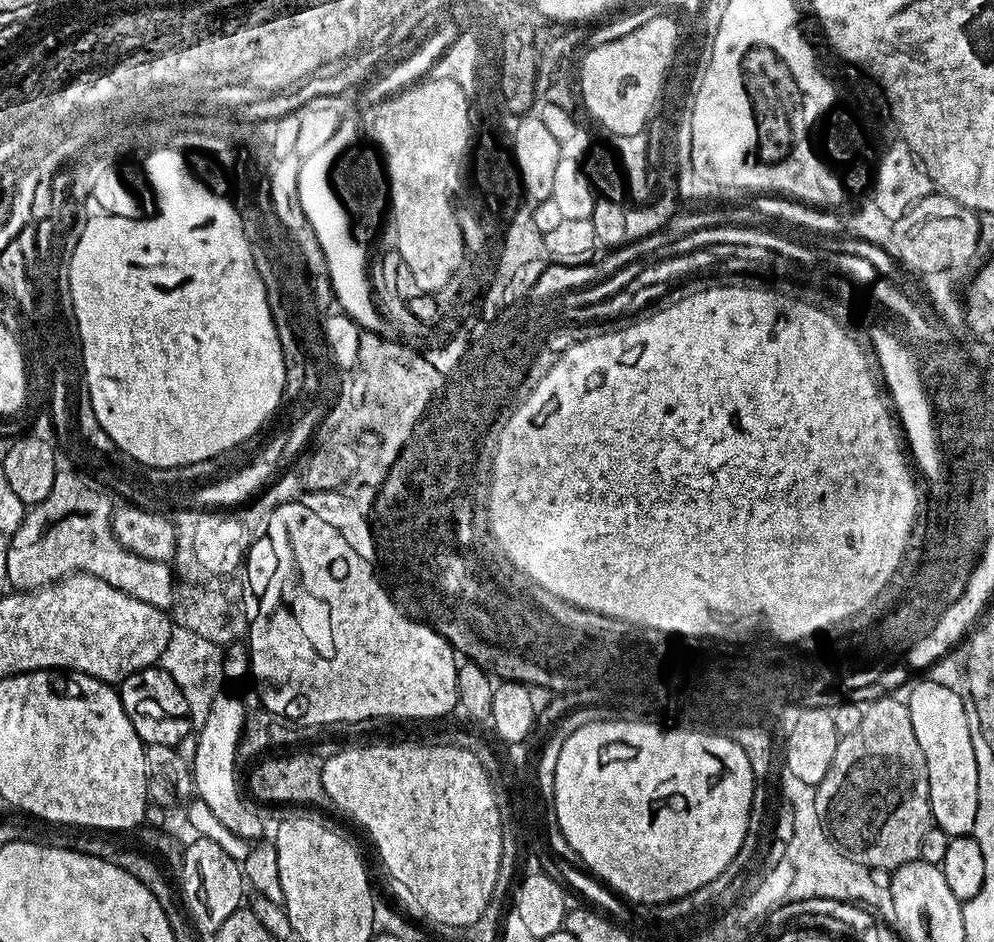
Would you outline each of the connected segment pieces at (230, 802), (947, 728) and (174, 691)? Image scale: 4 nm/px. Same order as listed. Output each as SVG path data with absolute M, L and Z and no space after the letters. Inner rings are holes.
M221 694L213 703L204 725L198 728L196 757L191 757L192 779L195 781L195 795L210 806L218 820L246 841L252 842L263 837L264 822L251 812L246 801L240 797L240 788L236 785L236 751L242 734L246 707L236 696Z
M929 678L913 683L913 692L907 695L910 722L918 734L918 746L926 754L926 770L930 774L930 806L935 827L950 837L967 836L974 830L974 817L978 814L978 762L974 762L974 742L970 738L970 708L959 691L948 689Z
M160 666L143 668L130 674L130 678L126 678L124 683L119 685L118 691L134 730L145 745L162 743L176 746L180 744L179 740L193 735L191 710L186 704L182 690L178 688L178 683L174 682L174 678Z

